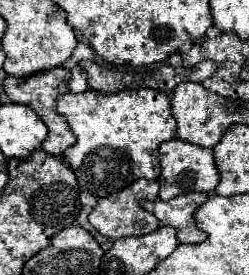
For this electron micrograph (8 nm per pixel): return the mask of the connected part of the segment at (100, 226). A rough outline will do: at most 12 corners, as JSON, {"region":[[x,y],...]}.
{"region":[[138,179],[98,199],[88,221],[114,239],[152,233],[158,219],[140,199],[158,197],[158,181]]}

